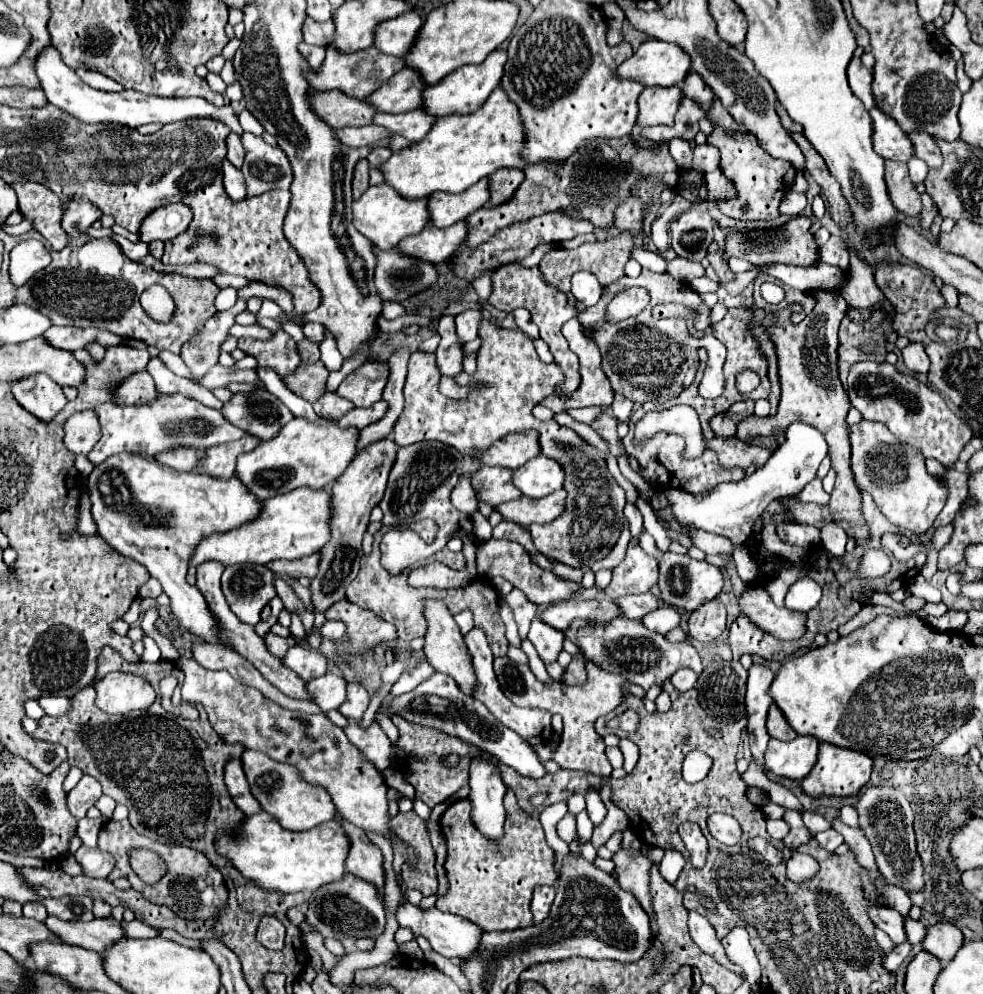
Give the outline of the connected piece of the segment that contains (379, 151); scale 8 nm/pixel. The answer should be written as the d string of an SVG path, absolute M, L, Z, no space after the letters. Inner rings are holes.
M375 147L375 149L369 153L367 161L369 161L371 167L377 167L377 165L383 165L385 159L389 159L391 155L393 155L391 149L387 149L387 147Z

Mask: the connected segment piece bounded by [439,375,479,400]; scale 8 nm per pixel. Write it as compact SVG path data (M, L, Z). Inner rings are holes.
M442 375L439 390L443 395L455 399L455 400L461 400L466 399L467 396L475 387L479 387L479 385L468 385L468 386L458 386L454 379L449 376Z

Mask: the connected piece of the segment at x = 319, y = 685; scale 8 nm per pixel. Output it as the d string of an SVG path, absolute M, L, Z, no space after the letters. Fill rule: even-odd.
M325 673L323 677L309 681L307 687L309 687L309 693L313 695L313 701L323 711L331 711L343 705L345 693L347 693L347 679L343 675Z

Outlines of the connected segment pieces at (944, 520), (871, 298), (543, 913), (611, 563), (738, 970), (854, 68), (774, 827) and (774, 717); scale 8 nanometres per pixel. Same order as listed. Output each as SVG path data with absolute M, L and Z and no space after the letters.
M947 471L947 473L941 477L941 481L947 485L949 495L947 495L947 503L945 503L943 511L939 513L939 517L937 517L935 525L933 525L933 529L937 529L939 525L953 523L955 513L957 513L961 501L965 499L965 495L967 495L967 475L965 475L965 473Z
M853 251L851 253L851 265L849 265L849 275L845 279L845 285L841 287L841 297L851 305L851 307L877 307L885 299L885 295L879 291L875 285L871 267L863 263Z
M537 886L534 889L530 909L533 911L533 921L541 923L543 919L547 919L551 903L555 898L555 888L551 886Z
M625 527L622 530L617 543L610 551L610 554L608 556L605 556L605 558L593 561L591 564L591 570L596 573L601 568L613 569L613 567L616 567L624 559L630 540L631 534L629 528Z
M691 911L691 913L689 913L689 931L691 931L693 941L697 943L697 947L699 947L703 953L711 955L715 961L723 967L727 967L729 971L733 971L733 973L739 976L743 975L742 968L727 959L725 949L721 941L715 937L715 929L711 927L711 923L709 923L703 915L699 915L697 911Z
M859 57L851 59L851 63L847 67L847 79L849 79L851 91L861 99L865 109L873 109L875 101L873 101L873 93L871 93L871 69L863 67Z
M767 819L767 833L773 839L783 839L789 833L789 823L785 819Z
M775 703L769 707L769 717L767 717L767 731L771 737L779 739L779 741L791 741L797 737L797 733L789 727L785 715L781 713L781 709L775 707Z

